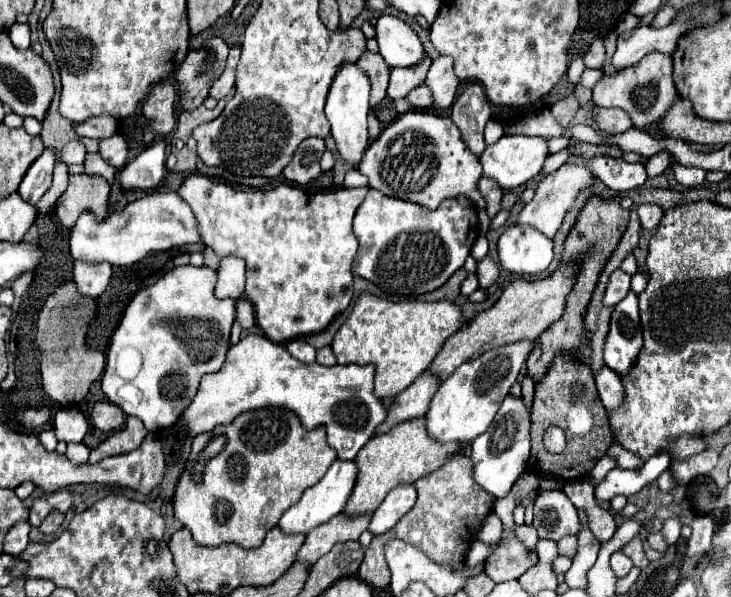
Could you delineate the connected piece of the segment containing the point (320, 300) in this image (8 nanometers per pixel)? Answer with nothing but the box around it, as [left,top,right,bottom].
[179,174,369,342]

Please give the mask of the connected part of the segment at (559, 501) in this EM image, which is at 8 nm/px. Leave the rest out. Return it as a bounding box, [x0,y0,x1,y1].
[533,490,581,540]

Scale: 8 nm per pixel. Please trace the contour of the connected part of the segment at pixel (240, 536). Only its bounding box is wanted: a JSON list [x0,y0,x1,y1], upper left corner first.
[173,408,337,548]

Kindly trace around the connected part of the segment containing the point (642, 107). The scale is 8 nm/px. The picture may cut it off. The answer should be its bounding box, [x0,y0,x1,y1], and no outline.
[593,52,677,128]

